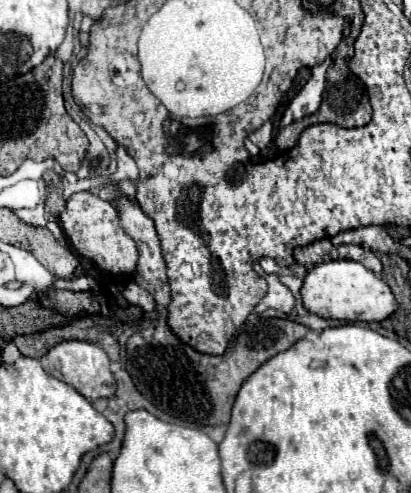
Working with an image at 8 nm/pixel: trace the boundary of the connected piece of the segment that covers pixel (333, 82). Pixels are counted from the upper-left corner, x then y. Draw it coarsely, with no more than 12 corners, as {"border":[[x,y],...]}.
{"border":[[360,21],[336,47],[320,111],[276,137],[292,149],[316,123],[362,127],[372,119],[364,83],[350,73]]}

